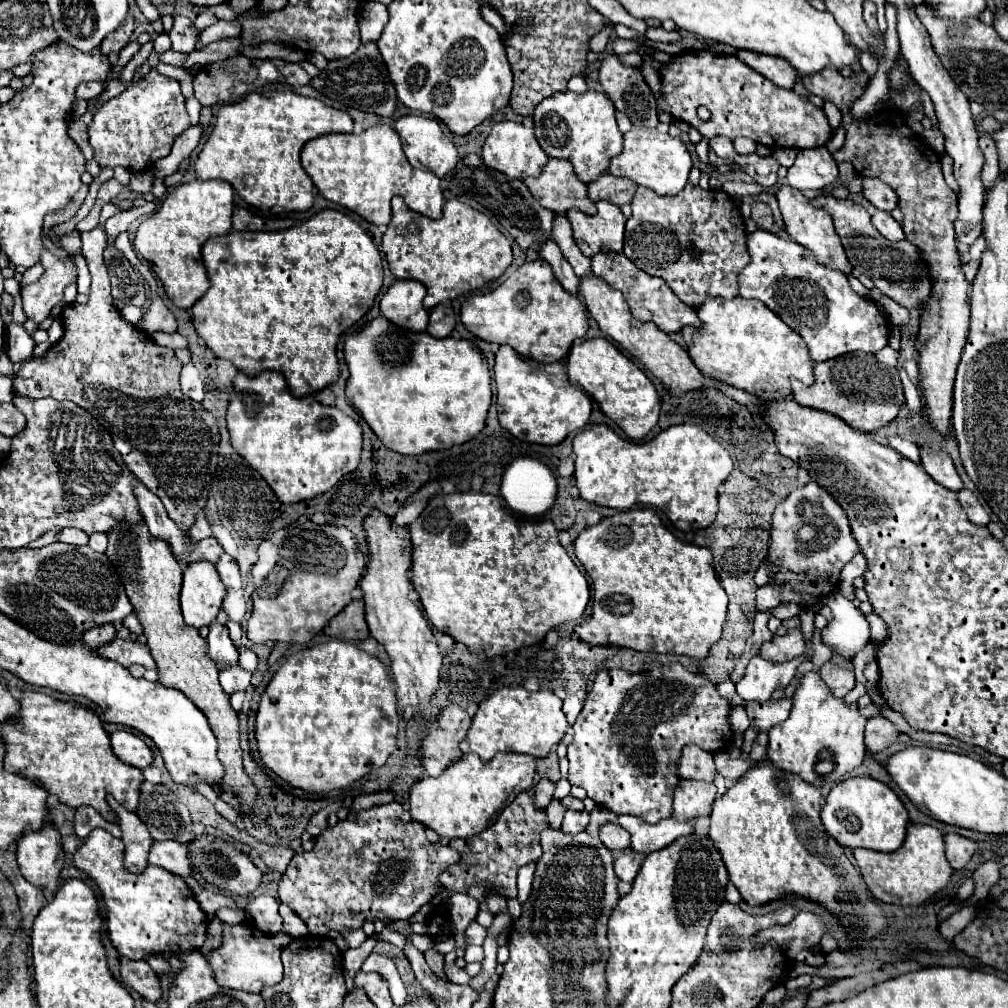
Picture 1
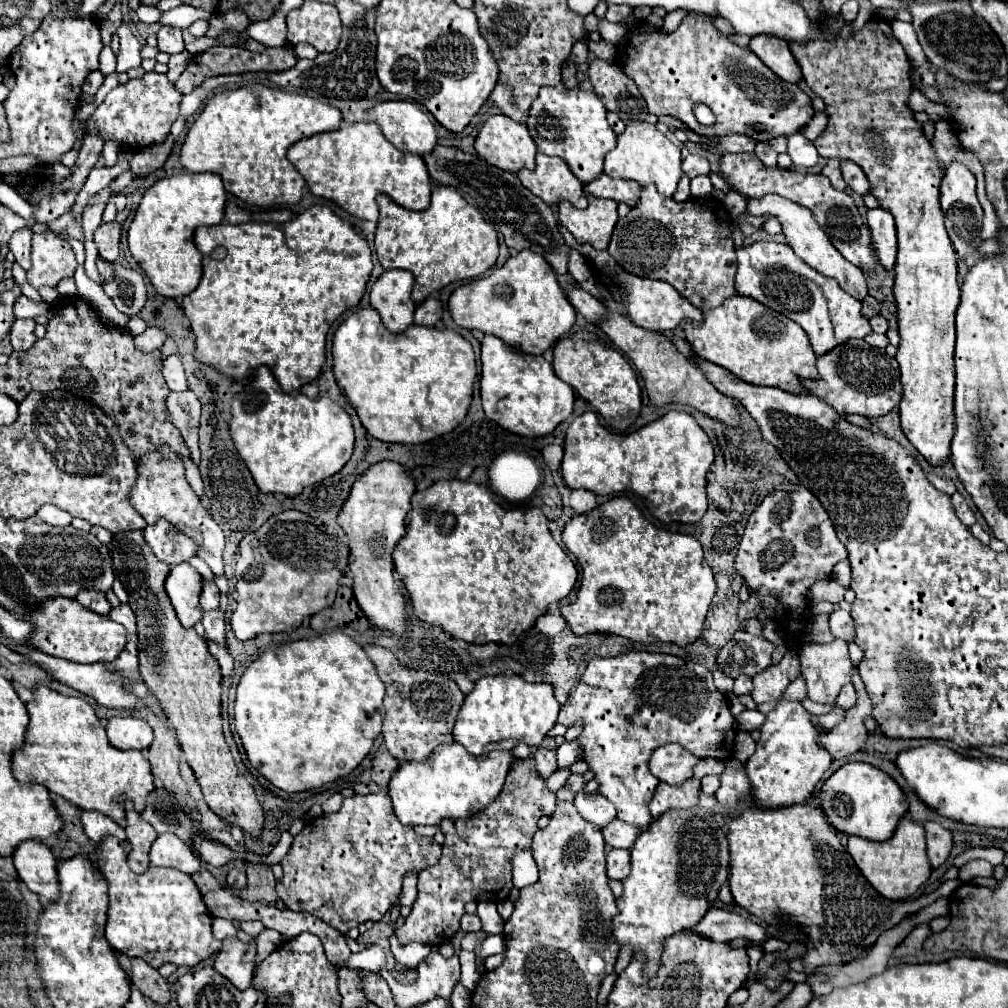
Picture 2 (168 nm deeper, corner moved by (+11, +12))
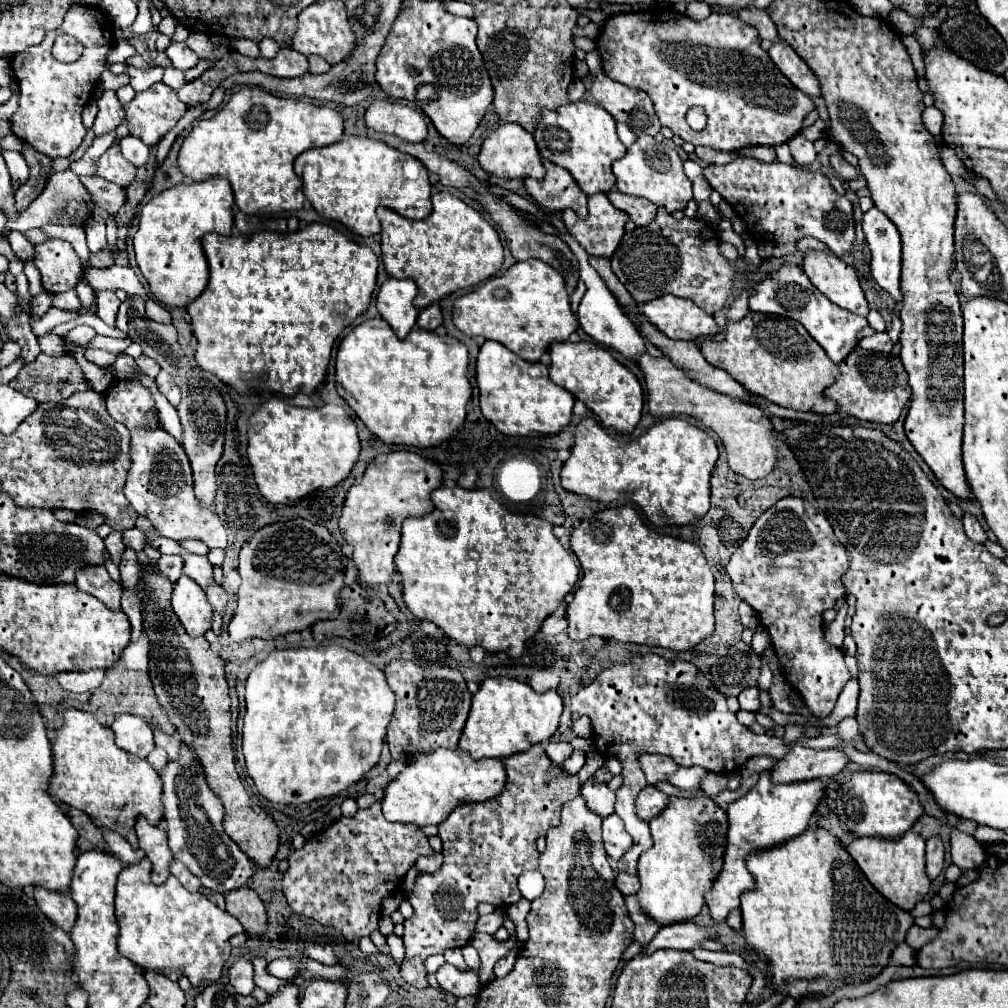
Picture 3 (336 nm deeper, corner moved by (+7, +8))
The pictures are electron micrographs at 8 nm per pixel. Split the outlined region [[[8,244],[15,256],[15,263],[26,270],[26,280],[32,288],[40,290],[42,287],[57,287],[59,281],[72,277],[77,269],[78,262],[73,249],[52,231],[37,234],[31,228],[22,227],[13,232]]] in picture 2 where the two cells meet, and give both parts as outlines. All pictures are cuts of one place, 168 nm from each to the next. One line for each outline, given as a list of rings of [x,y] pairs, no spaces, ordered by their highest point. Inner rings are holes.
[[[22,227],[16,229],[9,239],[9,250],[14,254],[15,263],[21,265],[23,270],[29,270],[31,264],[31,242],[34,233],[31,228]]]
[[[54,232],[34,233],[31,242],[31,264],[26,280],[32,288],[57,287],[63,278],[72,277],[77,269],[73,249]]]

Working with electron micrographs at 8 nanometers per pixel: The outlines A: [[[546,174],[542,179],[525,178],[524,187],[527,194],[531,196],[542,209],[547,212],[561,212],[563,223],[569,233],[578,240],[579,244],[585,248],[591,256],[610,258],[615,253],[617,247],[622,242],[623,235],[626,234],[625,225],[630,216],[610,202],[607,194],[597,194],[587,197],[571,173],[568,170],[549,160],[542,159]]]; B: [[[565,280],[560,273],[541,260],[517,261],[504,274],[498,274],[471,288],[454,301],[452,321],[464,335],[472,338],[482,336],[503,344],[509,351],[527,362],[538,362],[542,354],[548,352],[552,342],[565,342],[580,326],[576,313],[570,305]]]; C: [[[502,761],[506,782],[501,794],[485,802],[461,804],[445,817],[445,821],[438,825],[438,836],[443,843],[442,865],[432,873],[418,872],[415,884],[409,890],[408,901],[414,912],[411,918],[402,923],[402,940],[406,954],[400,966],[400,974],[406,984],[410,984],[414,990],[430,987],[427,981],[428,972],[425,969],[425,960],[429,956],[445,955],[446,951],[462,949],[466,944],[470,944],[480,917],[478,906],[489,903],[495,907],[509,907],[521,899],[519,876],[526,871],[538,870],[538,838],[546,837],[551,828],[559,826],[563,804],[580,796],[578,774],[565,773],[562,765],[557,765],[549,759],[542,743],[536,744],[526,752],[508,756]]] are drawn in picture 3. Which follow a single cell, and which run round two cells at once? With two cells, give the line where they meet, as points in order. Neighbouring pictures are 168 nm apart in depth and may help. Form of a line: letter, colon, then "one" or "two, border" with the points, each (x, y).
A: two, border (588, 197), (586, 216), (581, 218), (570, 208), (565, 209), (562, 213)
B: one
C: one

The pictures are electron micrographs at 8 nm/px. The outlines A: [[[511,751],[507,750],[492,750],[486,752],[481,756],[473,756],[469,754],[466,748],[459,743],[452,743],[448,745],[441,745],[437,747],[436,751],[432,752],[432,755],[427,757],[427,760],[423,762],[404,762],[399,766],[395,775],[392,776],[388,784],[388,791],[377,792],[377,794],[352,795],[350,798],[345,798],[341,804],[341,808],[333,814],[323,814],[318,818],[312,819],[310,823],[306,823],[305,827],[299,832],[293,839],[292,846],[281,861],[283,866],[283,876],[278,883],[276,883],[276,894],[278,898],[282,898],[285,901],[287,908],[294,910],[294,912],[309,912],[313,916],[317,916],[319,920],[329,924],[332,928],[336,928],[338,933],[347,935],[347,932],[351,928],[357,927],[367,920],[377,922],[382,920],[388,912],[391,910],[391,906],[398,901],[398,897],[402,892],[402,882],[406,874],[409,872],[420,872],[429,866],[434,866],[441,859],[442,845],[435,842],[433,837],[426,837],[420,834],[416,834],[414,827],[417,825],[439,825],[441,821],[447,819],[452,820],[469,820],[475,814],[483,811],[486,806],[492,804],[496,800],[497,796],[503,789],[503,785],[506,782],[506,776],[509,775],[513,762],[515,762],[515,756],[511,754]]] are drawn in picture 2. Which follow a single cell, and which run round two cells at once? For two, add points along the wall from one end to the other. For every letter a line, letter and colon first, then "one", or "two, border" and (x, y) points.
A: two, border (388, 791), (394, 815), (403, 824), (413, 827)

